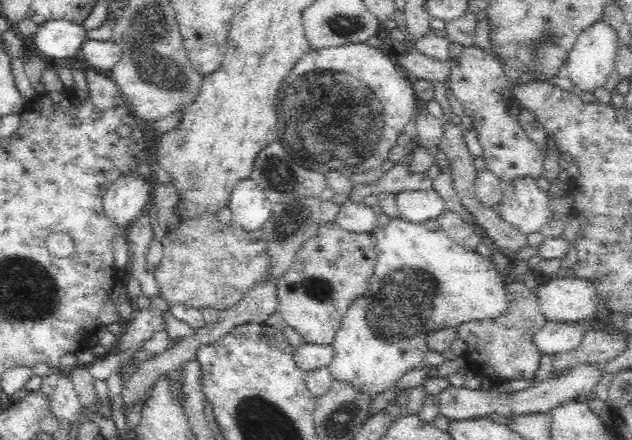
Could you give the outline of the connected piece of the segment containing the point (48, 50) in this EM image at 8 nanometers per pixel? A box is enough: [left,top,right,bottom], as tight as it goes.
[33,20,86,58]

